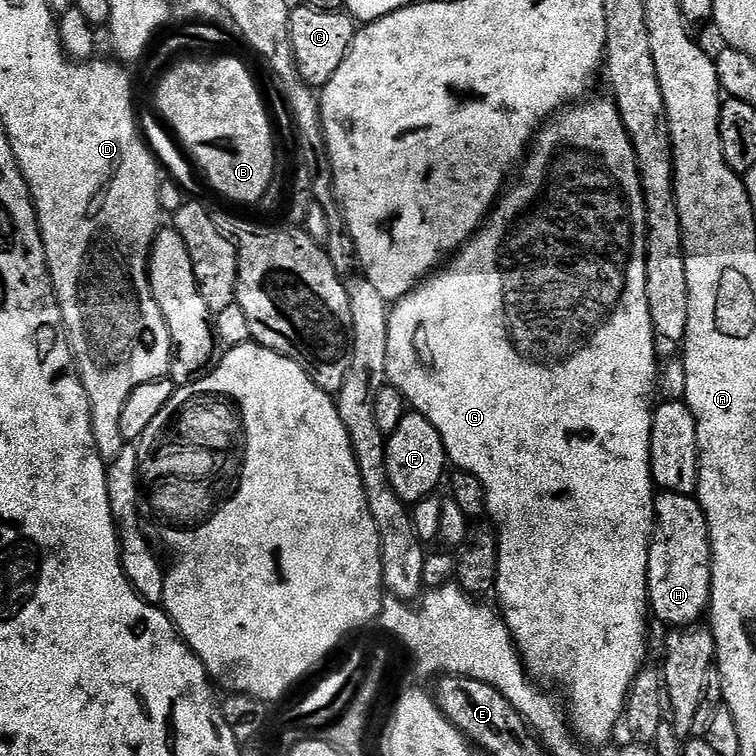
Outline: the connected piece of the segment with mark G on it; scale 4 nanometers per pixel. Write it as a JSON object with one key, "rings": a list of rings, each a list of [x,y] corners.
{"rings":[[[605,95],[605,96],[606,96],[606,97],[604,97],[604,96],[596,96],[596,97],[594,97],[594,98],[593,98],[593,100],[588,100],[588,99],[589,99],[589,98],[584,98],[584,99],[581,99],[581,100],[580,100],[580,101],[579,101],[579,102],[576,102],[576,103],[573,103],[573,104],[572,104],[572,105],[571,105],[571,106],[569,106],[569,107],[566,107],[566,108],[561,108],[561,109],[560,109],[560,111],[559,111],[559,112],[557,112],[557,113],[556,113],[556,115],[555,115],[555,116],[549,116],[549,117],[548,117],[548,119],[547,119],[547,121],[546,121],[546,123],[545,123],[545,124],[544,124],[544,125],[543,125],[543,127],[541,127],[541,129],[540,129],[540,131],[539,131],[539,132],[537,132],[537,133],[536,133],[536,135],[535,135],[535,137],[534,137],[534,139],[533,139],[533,141],[532,141],[532,143],[531,143],[531,145],[530,145],[530,147],[529,147],[529,149],[528,149],[528,151],[527,151],[527,153],[526,153],[526,155],[525,155],[525,157],[524,157],[524,159],[523,159],[523,161],[522,161],[522,163],[521,163],[521,164],[520,164],[520,165],[519,165],[519,168],[518,168],[518,171],[517,171],[517,172],[516,172],[516,173],[515,173],[515,176],[514,176],[514,179],[513,179],[513,180],[512,180],[512,181],[511,181],[511,183],[509,183],[509,184],[508,184],[508,185],[507,185],[507,187],[505,187],[505,188],[504,188],[504,189],[503,189],[503,192],[502,192],[502,195],[501,195],[501,196],[500,196],[500,197],[499,197],[499,199],[497,199],[497,201],[496,201],[496,203],[495,203],[495,205],[494,205],[494,207],[493,207],[493,209],[492,209],[492,211],[491,211],[491,212],[489,212],[489,213],[488,213],[488,215],[487,215],[487,217],[486,217],[486,219],[485,219],[485,221],[484,221],[484,223],[483,223],[483,224],[481,224],[481,225],[480,225],[480,231],[479,231],[479,232],[477,232],[477,233],[476,233],[476,235],[475,235],[475,236],[473,236],[473,237],[472,237],[472,239],[471,239],[471,240],[469,240],[469,241],[468,241],[468,243],[467,243],[467,244],[465,244],[465,245],[464,245],[464,247],[463,247],[463,248],[461,248],[461,249],[460,249],[460,251],[459,251],[459,252],[457,252],[457,253],[455,253],[455,255],[453,255],[453,256],[452,256],[452,257],[451,257],[451,259],[449,259],[449,260],[448,260],[448,261],[447,261],[447,264],[448,264],[448,263],[449,263],[449,264],[448,264],[448,268],[447,268],[447,264],[446,264],[446,266],[444,266],[444,267],[441,267],[441,268],[440,268],[440,269],[439,269],[439,270],[437,270],[437,271],[435,271],[435,272],[433,272],[433,273],[432,273],[432,275],[431,275],[431,276],[429,276],[429,277],[427,277],[427,279],[425,279],[425,280],[424,280],[424,281],[423,281],[423,282],[421,282],[421,283],[419,283],[419,284],[417,284],[417,285],[416,285],[416,287],[415,287],[415,288],[413,288],[413,289],[412,289],[412,291],[410,291],[410,292],[408,292],[408,293],[406,293],[406,294],[405,294],[405,296],[403,296],[403,297],[402,297],[402,298],[401,298],[401,299],[400,299],[400,300],[397,300],[397,301],[395,301],[395,303],[393,303],[393,304],[392,304],[392,305],[391,305],[391,308],[390,308],[390,311],[389,311],[389,313],[388,313],[388,337],[387,337],[387,338],[386,338],[386,366],[387,366],[387,367],[388,367],[388,378],[387,378],[387,383],[390,383],[390,384],[393,384],[393,385],[394,385],[394,387],[395,387],[395,388],[396,388],[396,389],[397,389],[397,390],[398,390],[398,391],[400,391],[400,393],[402,393],[402,394],[403,394],[403,396],[404,396],[404,398],[405,398],[405,401],[407,401],[407,403],[408,403],[408,404],[409,404],[409,405],[411,405],[411,407],[412,407],[412,408],[413,408],[413,409],[415,409],[415,411],[417,411],[417,412],[419,412],[419,413],[420,413],[420,415],[421,415],[421,416],[425,416],[425,418],[426,418],[426,419],[427,419],[427,420],[428,420],[428,421],[430,421],[430,423],[431,423],[431,424],[432,424],[432,425],[433,425],[433,426],[434,426],[434,430],[438,430],[438,434],[439,434],[439,435],[440,435],[440,437],[441,437],[441,438],[442,438],[442,442],[443,442],[443,443],[444,443],[444,452],[445,452],[445,453],[446,453],[446,454],[447,454],[447,456],[448,456],[448,459],[449,459],[449,461],[451,461],[451,463],[452,463],[452,464],[453,464],[453,465],[454,465],[454,464],[455,464],[455,463],[456,463],[456,465],[455,465],[455,467],[456,467],[456,468],[457,468],[457,469],[459,469],[459,471],[462,471],[462,472],[469,472],[469,473],[470,473],[470,474],[474,474],[474,478],[478,478],[478,482],[482,482],[482,490],[486,490],[486,502],[487,502],[487,503],[488,503],[488,510],[487,510],[487,515],[488,515],[488,516],[489,516],[489,517],[490,517],[490,520],[491,520],[491,523],[492,523],[492,524],[493,524],[493,525],[494,525],[494,527],[495,527],[495,530],[496,530],[496,545],[497,545],[497,546],[498,546],[498,570],[497,570],[497,571],[496,571],[496,586],[495,586],[495,589],[494,589],[494,596],[497,596],[497,598],[498,598],[498,599],[500,599],[500,604],[499,604],[499,603],[498,603],[498,608],[499,608],[499,611],[500,611],[500,612],[501,612],[501,613],[502,613],[502,615],[503,615],[503,617],[504,617],[504,624],[505,624],[505,626],[507,626],[507,627],[508,627],[508,629],[509,629],[509,630],[510,630],[510,634],[511,634],[511,635],[512,635],[512,640],[513,640],[513,642],[515,642],[515,644],[516,644],[516,650],[517,650],[517,652],[519,652],[519,653],[520,653],[520,660],[521,660],[521,662],[523,662],[523,664],[524,664],[524,671],[525,671],[525,672],[527,672],[527,673],[528,673],[528,675],[529,675],[529,676],[531,676],[531,677],[532,677],[532,679],[533,679],[533,680],[535,680],[535,681],[537,681],[537,682],[543,682],[543,683],[544,683],[544,684],[545,684],[545,685],[548,685],[548,684],[561,684],[561,686],[562,686],[562,687],[564,687],[564,692],[565,692],[565,694],[566,694],[566,695],[568,695],[568,704],[567,704],[567,700],[566,700],[566,712],[567,712],[567,715],[568,715],[568,716],[569,716],[569,717],[570,717],[570,723],[571,723],[571,725],[572,725],[572,727],[573,727],[573,729],[574,729],[574,731],[575,731],[575,733],[576,733],[576,735],[577,735],[577,737],[579,737],[579,739],[580,739],[580,740],[581,740],[581,741],[584,741],[584,742],[587,742],[587,743],[588,743],[588,744],[589,744],[589,745],[592,745],[592,744],[604,744],[604,743],[606,743],[606,742],[607,742],[607,740],[608,740],[608,739],[610,739],[610,738],[611,738],[611,736],[612,736],[612,735],[614,735],[614,734],[615,734],[615,732],[616,732],[616,724],[617,724],[617,728],[618,728],[618,725],[619,725],[619,724],[620,724],[620,723],[621,723],[621,720],[622,720],[622,717],[623,717],[623,715],[624,715],[624,700],[625,700],[625,699],[626,699],[626,698],[627,698],[627,696],[628,696],[628,691],[629,691],[629,690],[630,690],[630,686],[631,686],[631,685],[632,685],[632,683],[633,683],[633,682],[634,682],[634,678],[635,678],[635,677],[636,677],[636,676],[637,676],[637,674],[638,674],[638,673],[639,673],[639,672],[640,672],[640,669],[641,669],[641,668],[643,668],[643,667],[645,667],[645,664],[646,664],[646,661],[647,661],[647,660],[644,660],[644,659],[646,659],[646,658],[647,658],[647,656],[648,656],[648,620],[649,620],[649,621],[650,621],[650,609],[649,609],[649,606],[648,606],[648,555],[649,555],[649,554],[650,554],[650,546],[651,546],[651,545],[652,545],[652,530],[653,530],[653,528],[655,528],[655,527],[656,527],[656,497],[657,497],[657,493],[656,493],[656,492],[655,492],[655,491],[654,491],[654,485],[653,485],[653,482],[652,482],[652,459],[651,459],[651,458],[650,458],[650,442],[651,442],[651,441],[652,441],[652,414],[653,414],[653,411],[654,411],[654,400],[651,400],[651,396],[652,396],[652,392],[653,392],[653,396],[654,396],[654,389],[655,389],[655,388],[656,388],[656,387],[657,387],[657,384],[658,384],[658,357],[657,357],[657,354],[656,354],[656,347],[655,347],[655,346],[654,346],[654,330],[653,330],[653,329],[652,329],[652,323],[651,323],[651,322],[650,322],[650,302],[646,302],[646,258],[647,258],[647,257],[648,257],[648,255],[647,255],[647,254],[646,254],[646,242],[647,242],[647,241],[648,241],[648,219],[647,219],[647,218],[646,218],[646,202],[645,202],[645,201],[644,201],[644,191],[643,191],[643,190],[642,190],[642,182],[641,182],[641,181],[640,181],[640,175],[639,175],[639,174],[638,174],[638,166],[637,166],[637,165],[636,165],[636,155],[635,155],[635,154],[634,154],[634,146],[633,146],[633,145],[632,145],[632,143],[631,143],[631,142],[630,142],[630,138],[629,138],[629,137],[628,137],[628,135],[627,135],[627,134],[626,134],[626,126],[625,126],[625,125],[624,125],[624,123],[623,123],[623,122],[622,122],[622,118],[621,118],[621,117],[620,117],[620,115],[619,115],[619,114],[618,114],[618,110],[617,110],[617,109],[616,109],[616,101],[615,101],[615,99],[612,99],[612,98],[609,98],[609,97],[608,97],[608,96],[607,96],[607,95]]]}

